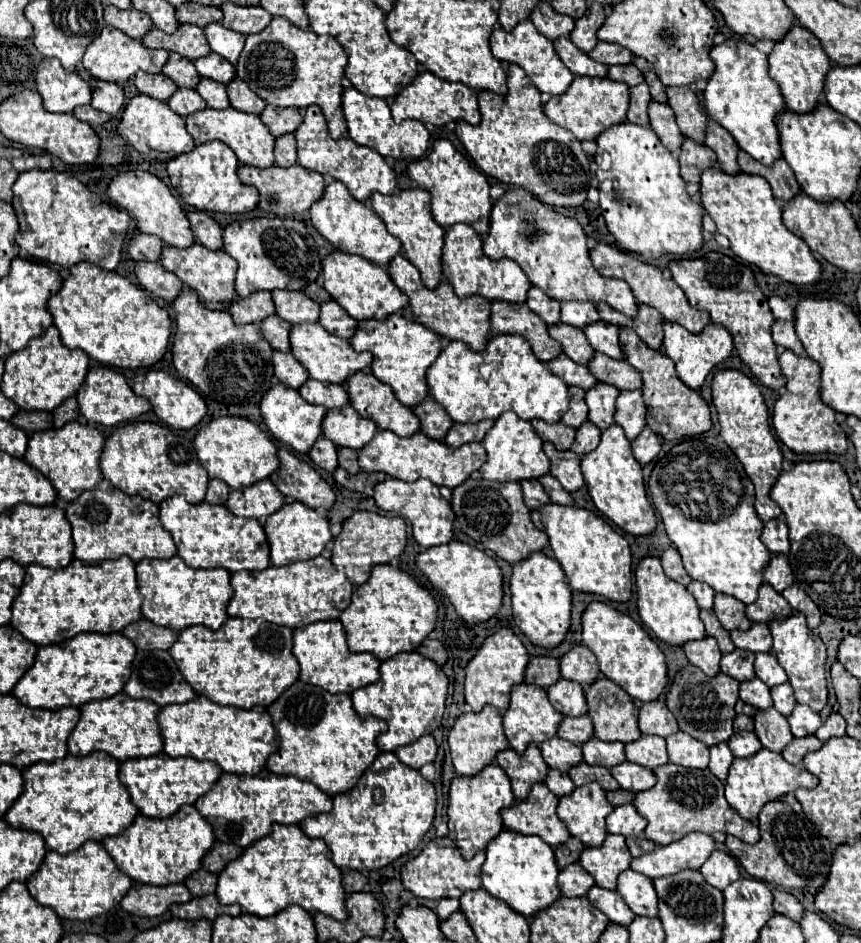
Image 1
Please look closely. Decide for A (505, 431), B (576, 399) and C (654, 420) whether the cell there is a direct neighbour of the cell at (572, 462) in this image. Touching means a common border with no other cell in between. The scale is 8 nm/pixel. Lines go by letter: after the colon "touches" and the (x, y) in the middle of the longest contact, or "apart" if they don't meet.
A: touches (547, 457)
B: apart
C: apart

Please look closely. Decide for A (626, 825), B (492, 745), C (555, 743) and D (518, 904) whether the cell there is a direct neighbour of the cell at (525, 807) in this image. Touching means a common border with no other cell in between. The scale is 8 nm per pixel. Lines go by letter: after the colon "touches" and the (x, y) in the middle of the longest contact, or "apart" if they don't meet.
A: apart
B: apart
C: apart
D: touches (529, 834)

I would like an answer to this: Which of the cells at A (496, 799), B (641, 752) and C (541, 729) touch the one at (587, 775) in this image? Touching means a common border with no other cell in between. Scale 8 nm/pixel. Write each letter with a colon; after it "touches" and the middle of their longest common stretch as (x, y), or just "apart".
A: apart
B: apart
C: apart

